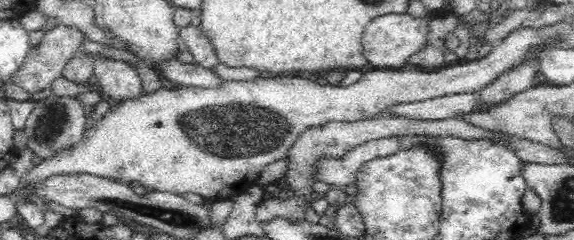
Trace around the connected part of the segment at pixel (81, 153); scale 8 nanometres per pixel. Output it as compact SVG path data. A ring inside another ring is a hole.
M545 26L539 30L534 30L530 28L522 28L520 30L514 30L511 33L508 33L506 37L500 40L499 43L494 44L494 48L483 58L479 59L471 55L465 60L457 65L446 66L441 70L432 72L432 70L423 69L421 71L415 71L414 68L390 68L390 69L376 69L369 68L366 72L363 72L362 78L358 79L358 82L350 84L350 86L342 87L340 85L333 86L330 84L324 84L320 86L318 82L312 82L311 79L307 79L305 76L284 76L279 75L276 78L252 78L252 80L222 80L220 78L216 87L190 87L185 85L177 85L175 88L160 88L160 90L154 90L150 94L145 92L138 97L127 97L124 101L120 101L120 104L116 108L110 109L110 112L106 112L102 118L98 118L96 122L90 122L85 127L85 132L82 133L81 140L79 142L73 143L68 147L61 147L59 150L56 150L52 155L48 157L42 157L42 160L38 164L32 164L32 168L26 172L16 177L16 186L20 186L21 192L30 194L30 196L37 195L40 191L43 191L45 184L48 181L51 181L54 177L61 176L74 176L74 175L83 175L89 174L95 177L102 177L105 179L110 179L116 181L122 185L142 185L147 190L158 191L158 192L169 192L178 196L182 194L198 194L202 196L206 202L211 201L227 201L234 200L239 194L242 194L249 186L252 186L256 183L256 180L259 178L260 172L264 166L272 164L283 157L288 156L289 149L296 143L296 140L300 138L307 130L312 128L322 128L326 124L336 124L340 122L341 124L350 124L350 122L360 122L362 120L370 120L384 110L388 109L390 106L399 104L399 103L408 103L413 101L424 101L431 98L438 98L450 94L459 94L459 93L478 93L486 84L492 82L492 79L498 77L502 70L510 68L512 64L516 64L520 60L520 56L524 54L526 46L538 42L542 38L542 34L552 34L554 32L554 27Z

